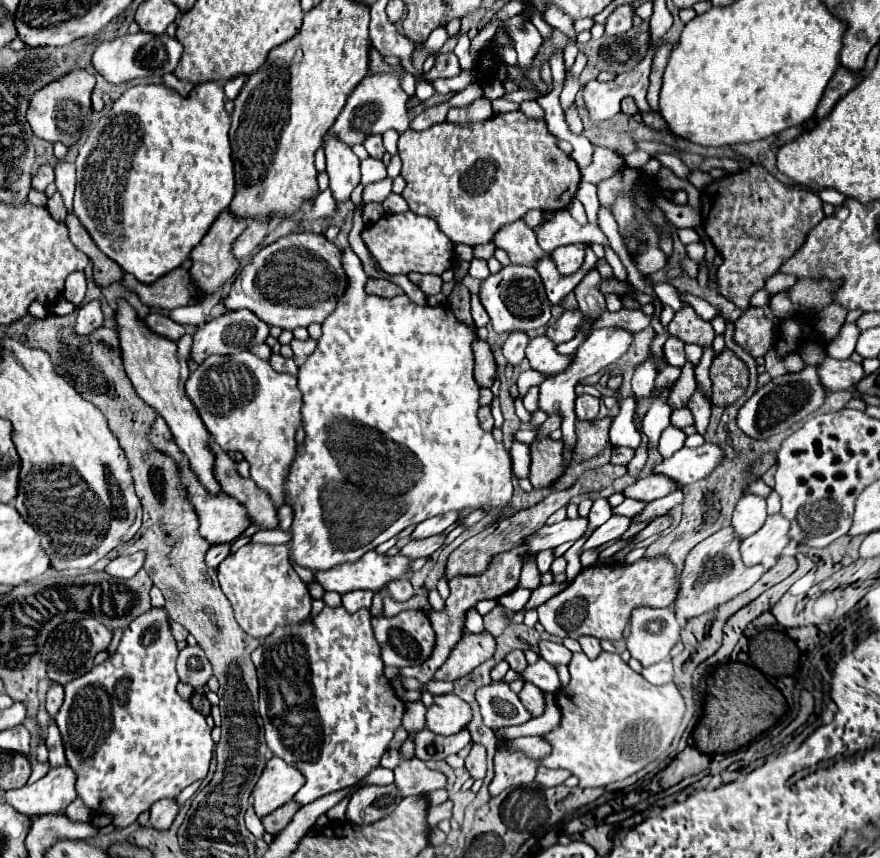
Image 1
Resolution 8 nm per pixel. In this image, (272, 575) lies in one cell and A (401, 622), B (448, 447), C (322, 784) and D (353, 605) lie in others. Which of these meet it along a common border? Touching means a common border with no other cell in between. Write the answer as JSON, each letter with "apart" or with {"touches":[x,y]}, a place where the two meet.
{"A":"apart","B":{"touches":[290,553]},"C":{"touches":[282,626]},"D":"apart"}

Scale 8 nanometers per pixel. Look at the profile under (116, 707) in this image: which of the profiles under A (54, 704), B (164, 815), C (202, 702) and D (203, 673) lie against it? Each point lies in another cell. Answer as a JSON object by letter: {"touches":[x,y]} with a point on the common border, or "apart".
{"A":{"touches":[62,701]},"B":{"touches":[161,799]},"C":{"touches":[196,709]},"D":{"touches":[175,667]}}

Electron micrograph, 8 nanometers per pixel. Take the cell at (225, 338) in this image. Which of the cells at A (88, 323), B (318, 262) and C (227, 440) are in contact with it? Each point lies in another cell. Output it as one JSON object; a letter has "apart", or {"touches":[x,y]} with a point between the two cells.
{"A":"apart","B":{"touches":[253,313]},"C":{"touches":[223,354]}}

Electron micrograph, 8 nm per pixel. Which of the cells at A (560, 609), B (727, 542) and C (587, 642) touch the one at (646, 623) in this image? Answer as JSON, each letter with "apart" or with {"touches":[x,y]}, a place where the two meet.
{"A":{"touches":[644,607]},"B":{"touches":[676,615]},"C":"apart"}

